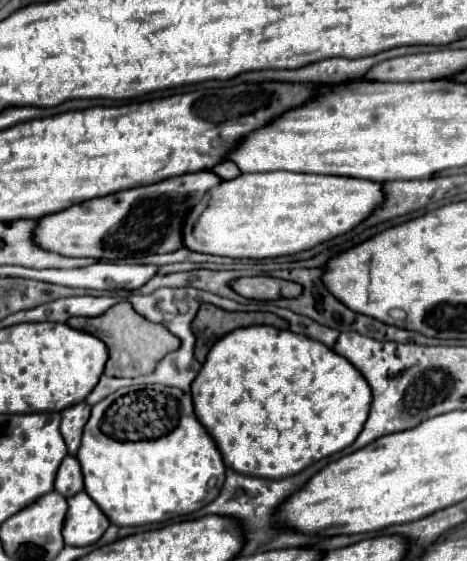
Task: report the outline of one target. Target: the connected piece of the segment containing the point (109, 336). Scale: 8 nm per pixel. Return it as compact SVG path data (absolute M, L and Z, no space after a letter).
M120 301L114 307L110 307L106 313L98 317L70 317L68 325L80 331L86 331L98 339L102 339L110 351L110 359L106 363L104 375L108 377L138 377L148 375L154 371L158 361L168 355L170 351L176 351L180 347L180 339L174 337L166 327L152 323L148 319L142 319L128 301Z

